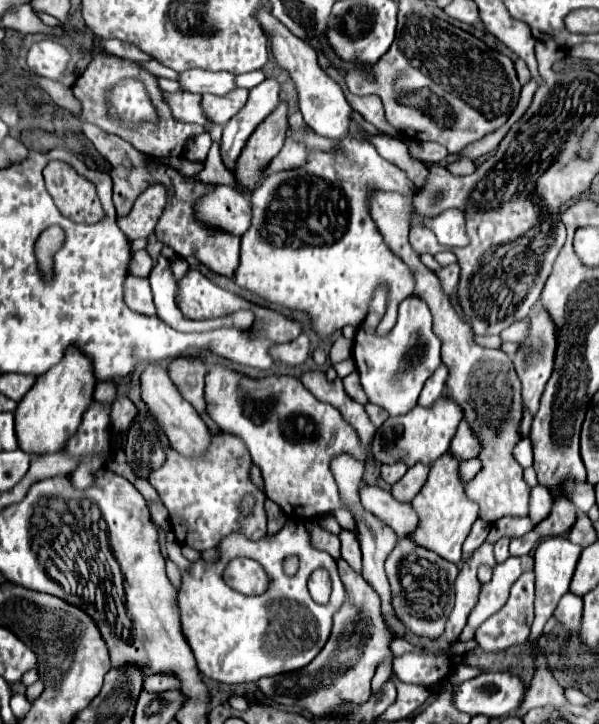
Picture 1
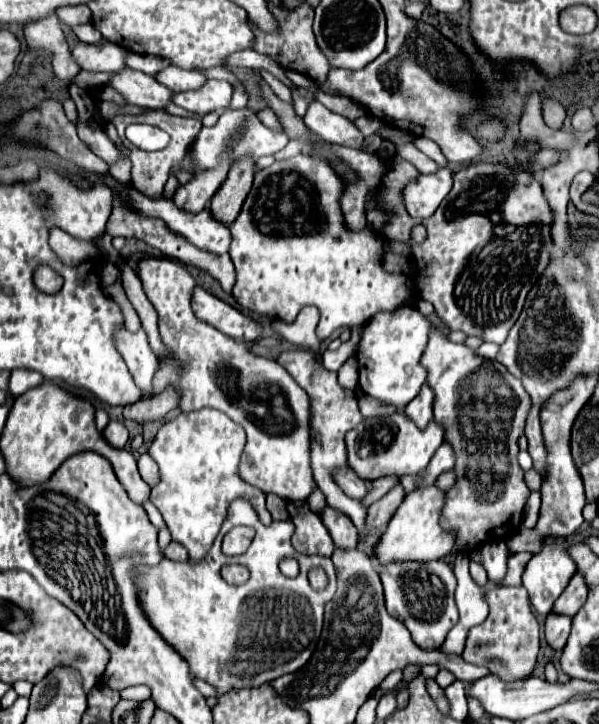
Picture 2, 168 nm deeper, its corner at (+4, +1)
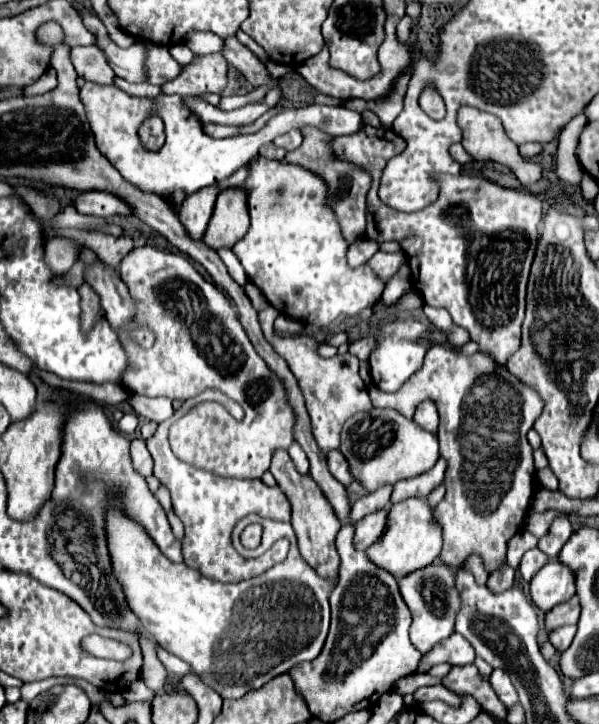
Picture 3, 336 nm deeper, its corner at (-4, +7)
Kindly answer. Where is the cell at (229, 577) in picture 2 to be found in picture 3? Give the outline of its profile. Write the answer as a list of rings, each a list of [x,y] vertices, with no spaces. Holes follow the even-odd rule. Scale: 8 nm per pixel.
[[[208,388],[208,390],[200,392],[198,396],[186,400],[182,404],[182,408],[172,418],[168,418],[166,422],[162,422],[158,426],[158,432],[146,444],[148,444],[148,450],[150,450],[152,458],[154,458],[154,476],[160,480],[160,484],[164,484],[170,490],[172,506],[174,506],[176,514],[180,516],[182,524],[184,524],[184,540],[182,540],[184,562],[190,568],[196,568],[200,574],[204,574],[204,576],[208,576],[212,580],[218,580],[218,582],[242,582],[242,580],[250,580],[250,578],[266,572],[274,564],[282,562],[286,558],[286,552],[266,552],[260,558],[250,558],[250,560],[242,558],[234,550],[232,540],[230,540],[236,522],[242,520],[246,514],[260,514],[264,518],[278,518],[278,520],[290,522],[290,502],[286,500],[286,494],[278,486],[270,488],[262,480],[222,478],[222,476],[216,476],[212,472],[194,468],[192,464],[180,462],[174,456],[174,452],[170,450],[170,444],[168,444],[170,424],[174,424],[174,420],[184,416],[192,406],[196,406],[200,402],[206,402],[206,400],[220,402],[236,420],[244,418],[242,408],[234,400],[230,400],[218,388]]]

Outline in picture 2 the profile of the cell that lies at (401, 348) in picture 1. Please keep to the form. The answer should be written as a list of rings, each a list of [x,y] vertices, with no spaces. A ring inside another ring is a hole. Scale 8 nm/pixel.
[[[410,304],[370,318],[362,330],[362,338],[356,350],[360,388],[364,394],[394,406],[398,412],[404,410],[426,382],[426,368],[420,364],[420,356],[428,342],[428,330],[428,316],[420,314],[418,308]]]

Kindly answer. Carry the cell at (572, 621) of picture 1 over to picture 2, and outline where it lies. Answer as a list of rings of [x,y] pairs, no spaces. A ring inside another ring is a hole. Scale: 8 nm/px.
[[[556,612],[548,614],[548,618],[546,618],[546,642],[554,650],[562,650],[566,646],[566,640],[570,636],[570,624],[572,624],[572,618],[566,614],[556,614]]]

